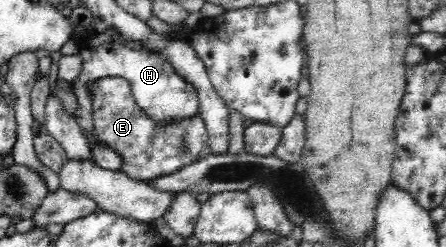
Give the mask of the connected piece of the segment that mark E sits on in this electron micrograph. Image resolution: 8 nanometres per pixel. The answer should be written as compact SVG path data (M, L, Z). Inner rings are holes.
M106 77L96 81L89 90L90 114L92 114L92 136L99 145L106 145L123 158L122 171L135 181L152 181L156 177L174 174L176 170L210 155L209 134L205 122L199 116L189 119L170 120L158 123L151 119L135 102L128 81L120 77Z

